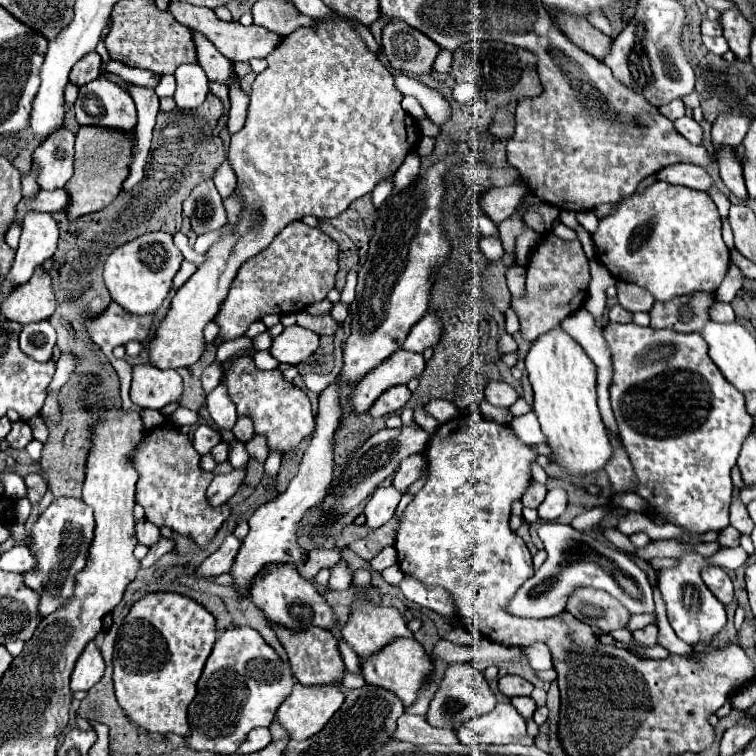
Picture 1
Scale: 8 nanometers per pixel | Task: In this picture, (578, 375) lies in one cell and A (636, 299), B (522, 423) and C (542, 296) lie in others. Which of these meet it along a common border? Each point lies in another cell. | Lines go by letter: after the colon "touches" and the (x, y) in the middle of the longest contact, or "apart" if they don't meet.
A: apart
B: touches (540, 426)
C: touches (546, 330)

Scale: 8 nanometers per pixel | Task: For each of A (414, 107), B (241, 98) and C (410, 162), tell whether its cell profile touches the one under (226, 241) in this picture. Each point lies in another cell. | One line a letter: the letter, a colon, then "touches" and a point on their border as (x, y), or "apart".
A: touches (406, 111)
B: touches (245, 116)
C: touches (401, 163)

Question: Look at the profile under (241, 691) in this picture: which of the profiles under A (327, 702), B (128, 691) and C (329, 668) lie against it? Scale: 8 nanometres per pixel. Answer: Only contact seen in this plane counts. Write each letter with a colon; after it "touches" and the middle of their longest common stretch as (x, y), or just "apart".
A: touches (284, 699)
B: touches (196, 686)
C: touches (292, 672)

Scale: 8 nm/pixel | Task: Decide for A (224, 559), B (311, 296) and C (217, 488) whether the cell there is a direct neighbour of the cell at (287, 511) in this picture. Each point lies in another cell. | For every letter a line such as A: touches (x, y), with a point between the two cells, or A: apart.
A: touches (235, 556)
B: apart
C: apart

